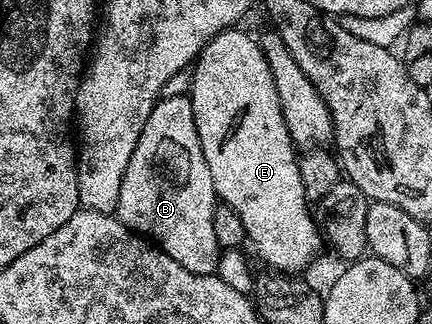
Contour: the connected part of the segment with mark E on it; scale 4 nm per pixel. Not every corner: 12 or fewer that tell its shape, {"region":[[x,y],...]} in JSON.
{"region":[[221,30],[188,97],[214,193],[274,272],[324,246],[259,39]]}

